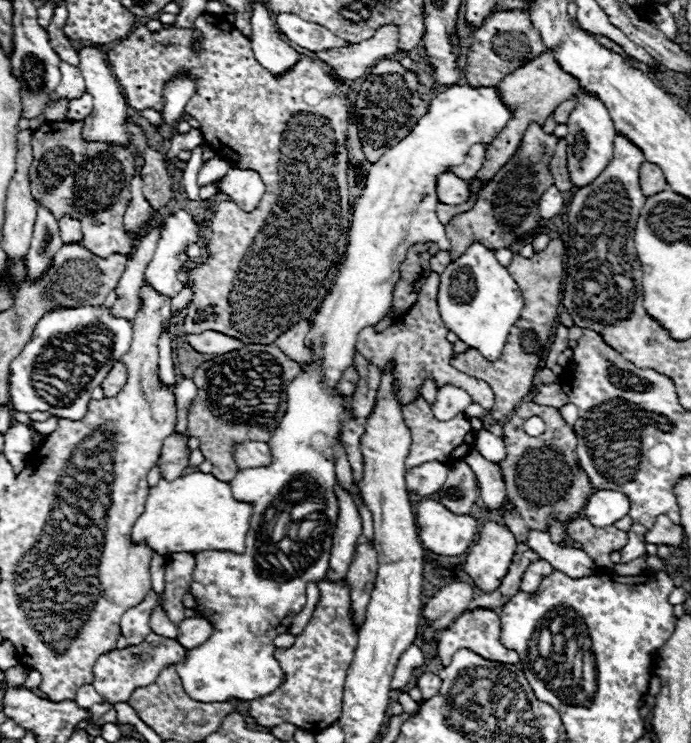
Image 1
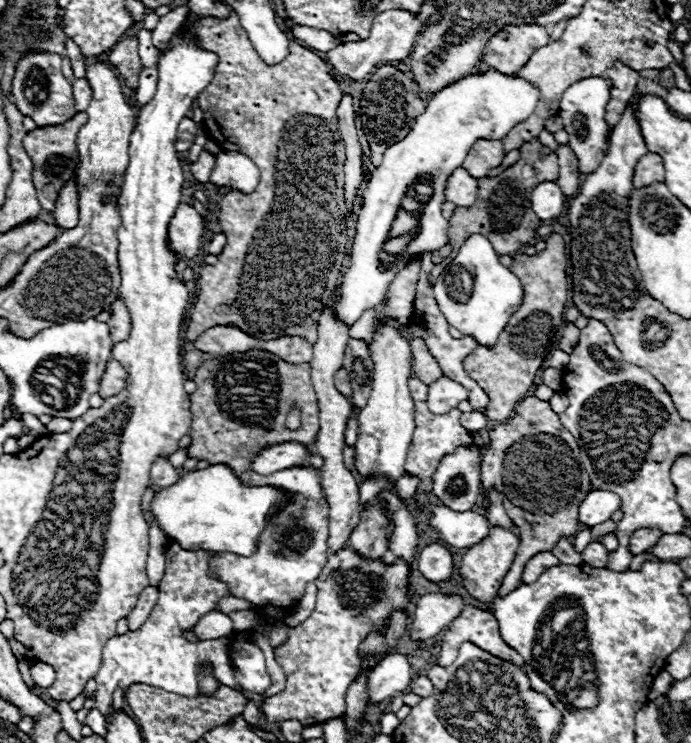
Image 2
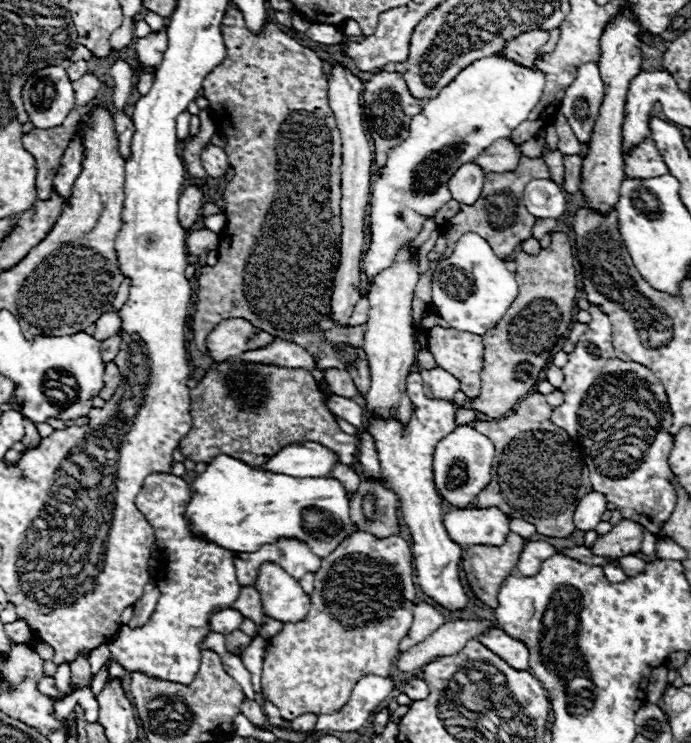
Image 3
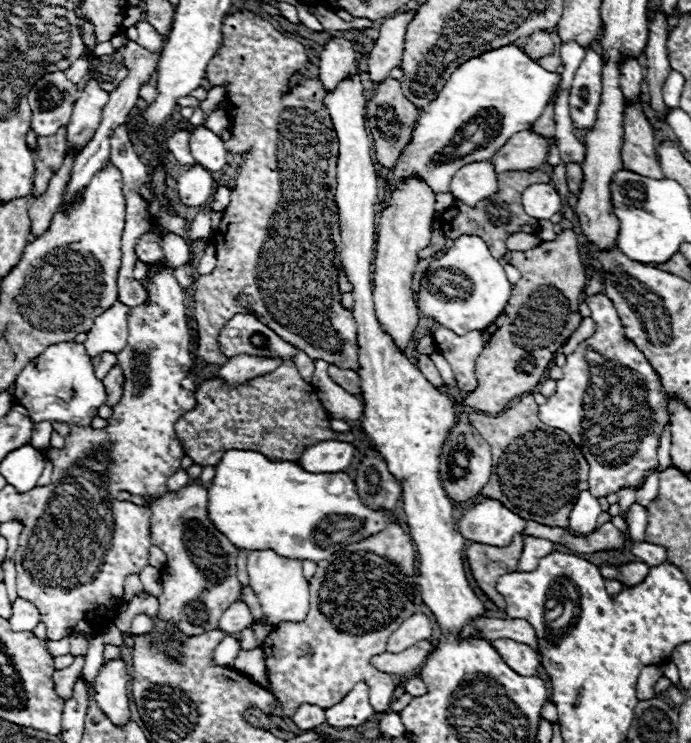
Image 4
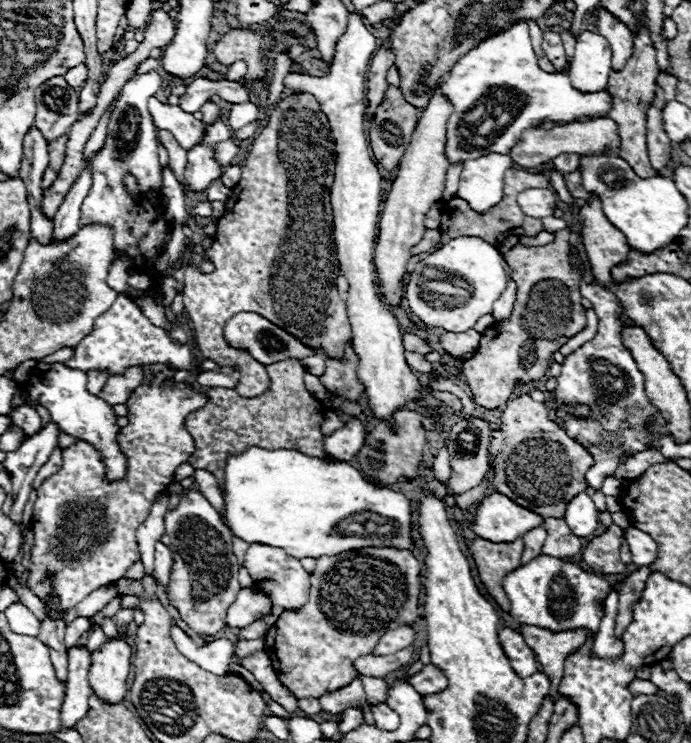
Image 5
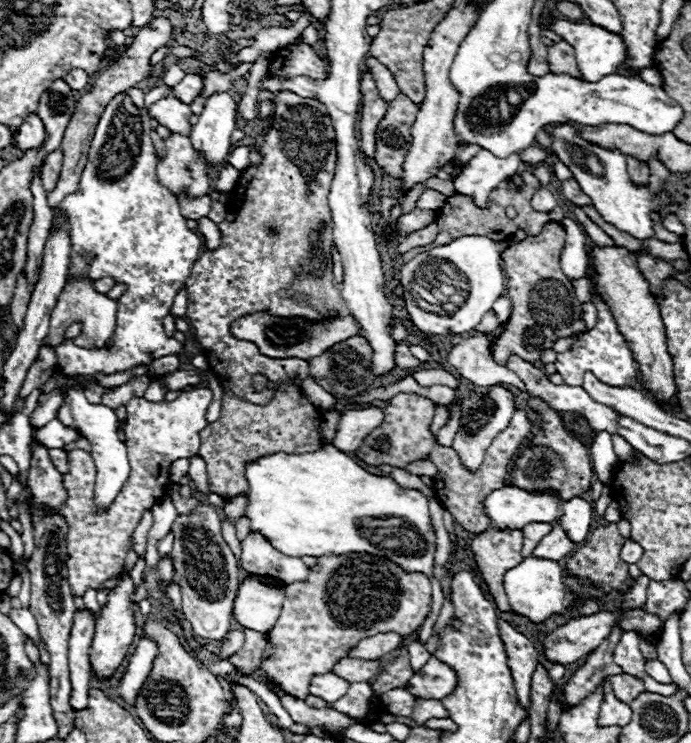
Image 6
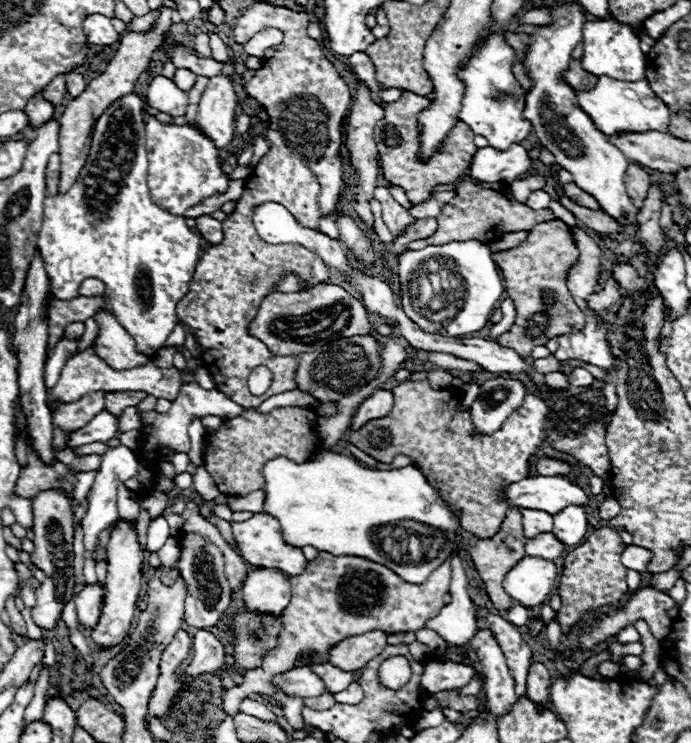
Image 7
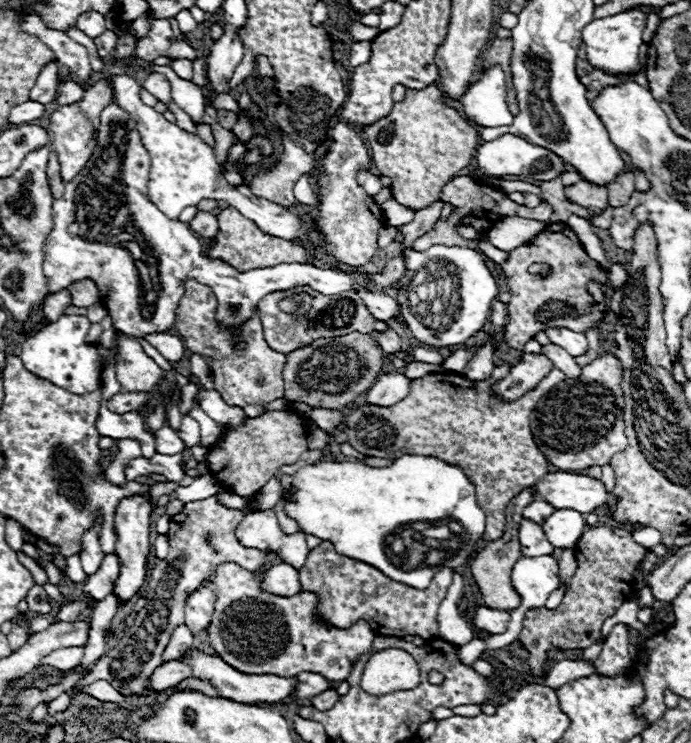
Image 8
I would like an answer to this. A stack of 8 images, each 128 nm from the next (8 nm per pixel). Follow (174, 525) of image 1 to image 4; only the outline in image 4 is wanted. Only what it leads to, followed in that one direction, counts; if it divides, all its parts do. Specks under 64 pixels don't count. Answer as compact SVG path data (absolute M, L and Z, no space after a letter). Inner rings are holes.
M228 450L228 452L224 452L222 460L220 460L218 466L216 466L216 476L214 476L214 480L212 480L210 488L208 488L208 514L210 514L210 520L214 522L214 526L216 526L222 534L226 534L226 538L230 538L230 542L234 542L234 546L238 546L238 548L244 548L244 550L274 550L274 552L278 552L278 554L282 554L282 556L286 556L286 558L314 560L314 562L320 562L320 560L328 558L330 554L334 554L334 552L338 552L338 550L342 550L342 548L346 548L346 546L350 546L350 544L356 544L356 542L360 542L360 540L364 540L364 538L368 538L368 536L374 536L374 534L382 532L388 524L394 524L394 522L396 522L396 514L394 514L394 512L368 508L368 506L360 500L360 496L358 496L358 492L356 492L356 484L354 484L354 480L352 480L346 472L322 472L322 474L312 474L312 472L306 472L306 470L304 470L298 462L294 462L294 460L270 460L270 458L266 458L264 454L254 452L254 450ZM352 518L362 522L362 526L360 526L358 530L350 530L350 528L344 526L344 522L346 522L346 520L352 520Z

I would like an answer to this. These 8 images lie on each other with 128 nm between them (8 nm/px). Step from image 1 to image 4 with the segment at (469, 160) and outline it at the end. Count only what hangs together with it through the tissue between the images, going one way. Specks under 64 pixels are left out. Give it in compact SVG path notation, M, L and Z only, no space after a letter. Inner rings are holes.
M522 130L498 150L492 158L496 172L506 170L530 170L546 162L550 152L550 138L536 134L534 130Z

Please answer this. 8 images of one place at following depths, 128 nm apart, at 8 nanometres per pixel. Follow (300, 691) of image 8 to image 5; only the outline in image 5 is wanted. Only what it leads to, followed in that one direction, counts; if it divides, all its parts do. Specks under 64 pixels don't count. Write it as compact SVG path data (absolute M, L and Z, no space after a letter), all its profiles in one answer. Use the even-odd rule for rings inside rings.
M408 646L406 650L400 650L398 654L390 654L390 658L382 658L382 656L372 656L372 654L366 654L366 656L360 656L356 662L354 662L354 668L360 676L372 676L372 678L382 678L394 670L400 670L404 668L406 664L410 664L412 660L416 658L414 654L414 648Z

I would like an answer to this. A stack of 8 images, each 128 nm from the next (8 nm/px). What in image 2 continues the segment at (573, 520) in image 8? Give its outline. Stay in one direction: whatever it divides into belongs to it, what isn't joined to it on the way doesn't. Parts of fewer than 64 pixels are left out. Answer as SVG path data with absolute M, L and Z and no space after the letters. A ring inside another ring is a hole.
M592 490L578 506L578 522L588 528L606 522L614 510L618 510L620 498L608 490Z

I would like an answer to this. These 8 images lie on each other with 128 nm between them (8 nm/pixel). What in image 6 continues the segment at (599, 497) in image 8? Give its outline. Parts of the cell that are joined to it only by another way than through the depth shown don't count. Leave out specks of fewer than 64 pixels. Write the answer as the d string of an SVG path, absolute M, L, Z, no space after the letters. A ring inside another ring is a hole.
M518 486L494 490L484 506L494 528L524 528L526 522L554 522L562 512L560 498L550 490L528 492Z

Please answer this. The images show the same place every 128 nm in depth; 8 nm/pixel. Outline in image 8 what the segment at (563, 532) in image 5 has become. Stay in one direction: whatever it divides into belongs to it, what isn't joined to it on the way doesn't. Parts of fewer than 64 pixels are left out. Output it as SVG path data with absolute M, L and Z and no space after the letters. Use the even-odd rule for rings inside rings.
M522 518L518 532L520 532L520 546L522 546L524 556L542 556L542 554L554 552L554 546L550 546L542 528L534 524L532 520Z

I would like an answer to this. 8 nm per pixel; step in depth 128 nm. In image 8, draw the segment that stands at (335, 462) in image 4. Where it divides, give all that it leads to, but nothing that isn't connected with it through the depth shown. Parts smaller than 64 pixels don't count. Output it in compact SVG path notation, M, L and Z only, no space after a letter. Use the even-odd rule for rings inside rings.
M398 372L382 374L366 392L366 402L378 406L392 406L406 398L410 392L410 378Z

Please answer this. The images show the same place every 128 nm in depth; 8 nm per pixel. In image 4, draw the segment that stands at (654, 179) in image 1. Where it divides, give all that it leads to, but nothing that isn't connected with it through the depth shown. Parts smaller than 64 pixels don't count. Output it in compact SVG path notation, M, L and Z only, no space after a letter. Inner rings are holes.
M626 100L624 108L624 140L622 140L622 166L634 170L646 178L662 178L660 164L656 160L654 130L644 114L642 102Z

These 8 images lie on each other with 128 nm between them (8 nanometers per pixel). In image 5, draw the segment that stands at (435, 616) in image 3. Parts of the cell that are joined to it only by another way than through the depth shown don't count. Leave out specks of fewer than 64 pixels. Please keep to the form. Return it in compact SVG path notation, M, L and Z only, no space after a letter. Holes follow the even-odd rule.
M400 626L396 630L388 630L386 634L382 634L382 638L376 644L376 648L374 648L372 654L376 654L376 656L388 656L388 654L394 654L398 650L408 648L412 642L414 642L414 630L412 630L412 626Z

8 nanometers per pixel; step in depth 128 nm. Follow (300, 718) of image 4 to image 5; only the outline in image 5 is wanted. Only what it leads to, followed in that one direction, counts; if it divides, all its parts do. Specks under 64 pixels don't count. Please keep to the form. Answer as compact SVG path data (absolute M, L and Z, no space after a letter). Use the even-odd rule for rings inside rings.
M302 698L298 700L300 704L300 710L306 714L306 716L312 716L312 714L318 714L322 708L320 708L320 700L316 698Z

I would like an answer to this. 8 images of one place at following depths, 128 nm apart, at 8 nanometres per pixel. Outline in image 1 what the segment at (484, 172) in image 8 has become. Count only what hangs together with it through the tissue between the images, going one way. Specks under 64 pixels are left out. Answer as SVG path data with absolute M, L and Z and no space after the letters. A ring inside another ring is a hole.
M452 172L442 174L442 178L438 178L438 200L442 204L462 204L468 200L468 182L458 178Z

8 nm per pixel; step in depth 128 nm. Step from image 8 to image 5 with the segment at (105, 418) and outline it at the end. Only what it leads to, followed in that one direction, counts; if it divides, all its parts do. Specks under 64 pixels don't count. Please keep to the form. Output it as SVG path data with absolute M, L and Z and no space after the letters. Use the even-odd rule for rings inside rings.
M48 422L40 432L32 434L16 452L8 452L2 462L12 476L12 512L10 518L18 524L22 520L24 504L30 496L30 484L36 478L40 466L48 460L50 452L58 446L60 430L54 422Z

